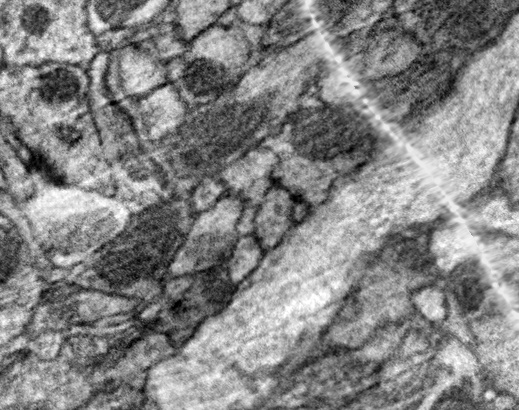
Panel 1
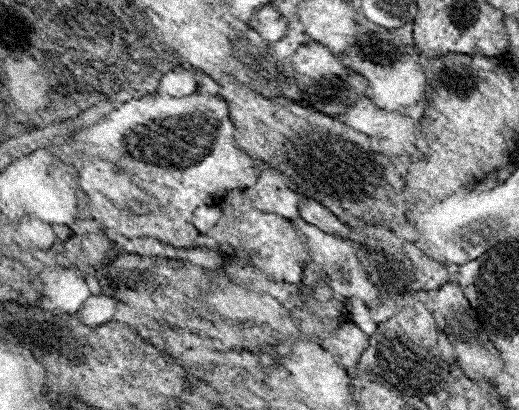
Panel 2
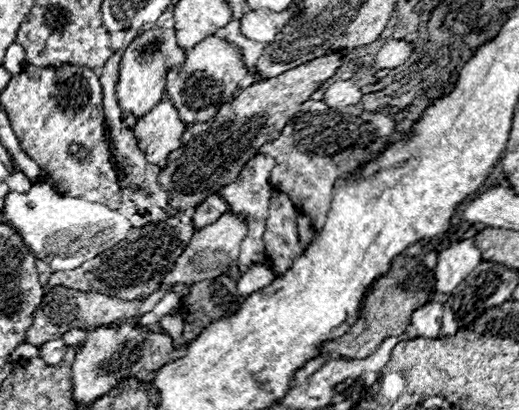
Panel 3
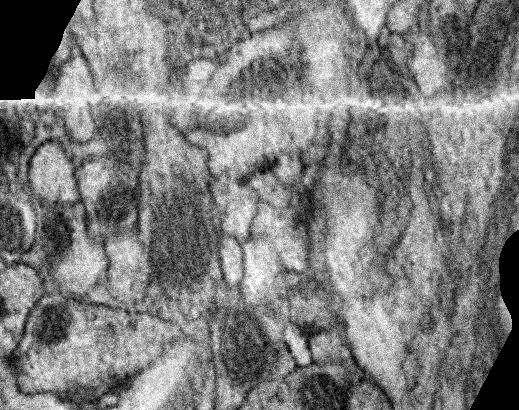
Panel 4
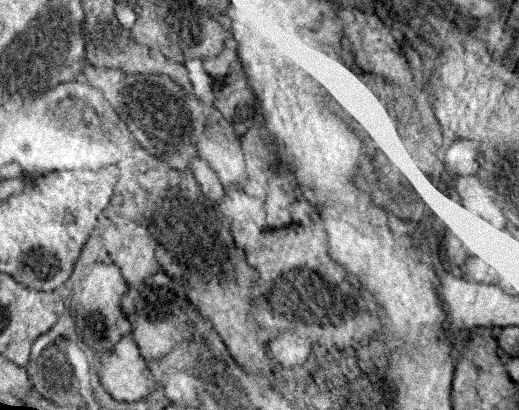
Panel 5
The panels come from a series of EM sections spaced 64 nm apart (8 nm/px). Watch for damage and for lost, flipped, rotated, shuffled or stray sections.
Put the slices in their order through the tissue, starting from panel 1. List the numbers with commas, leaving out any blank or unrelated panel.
1, 3, 5, 4, 2

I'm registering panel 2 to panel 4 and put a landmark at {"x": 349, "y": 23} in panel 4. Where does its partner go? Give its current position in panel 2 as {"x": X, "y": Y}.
{"x": 58, "y": 186}

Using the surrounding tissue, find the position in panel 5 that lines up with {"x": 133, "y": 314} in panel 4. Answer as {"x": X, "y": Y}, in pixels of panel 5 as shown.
{"x": 98, "y": 212}

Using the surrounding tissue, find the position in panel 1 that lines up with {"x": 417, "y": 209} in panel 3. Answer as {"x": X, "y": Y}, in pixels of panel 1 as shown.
{"x": 409, "y": 198}

